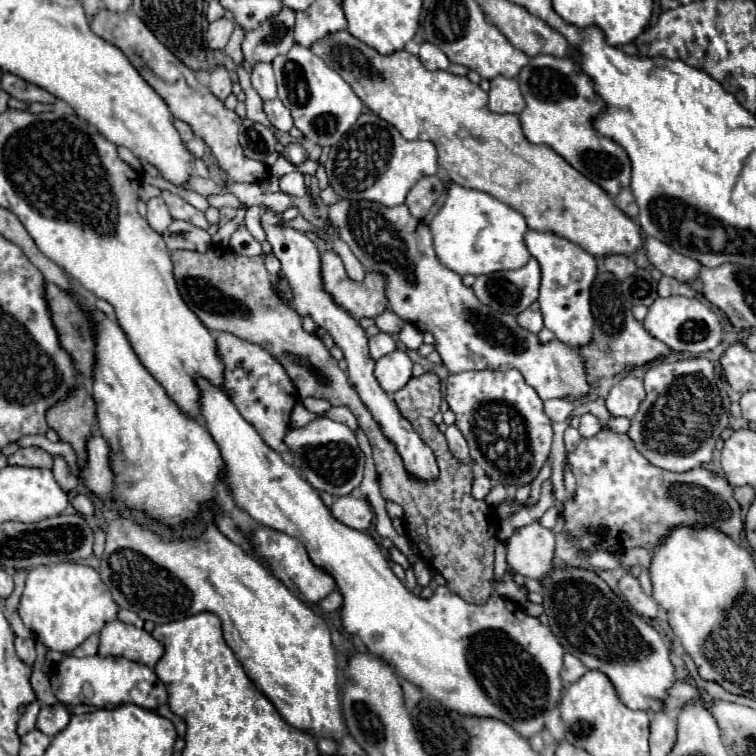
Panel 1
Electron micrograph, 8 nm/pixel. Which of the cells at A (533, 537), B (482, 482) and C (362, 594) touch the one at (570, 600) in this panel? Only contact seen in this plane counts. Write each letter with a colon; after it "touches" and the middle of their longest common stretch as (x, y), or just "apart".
A: touches (546, 573)
B: apart
C: touches (556, 638)

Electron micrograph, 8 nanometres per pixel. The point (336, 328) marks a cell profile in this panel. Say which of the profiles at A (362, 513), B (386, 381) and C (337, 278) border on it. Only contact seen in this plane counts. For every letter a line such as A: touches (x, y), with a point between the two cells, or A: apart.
A: apart
B: touches (378, 381)
C: touches (330, 295)

